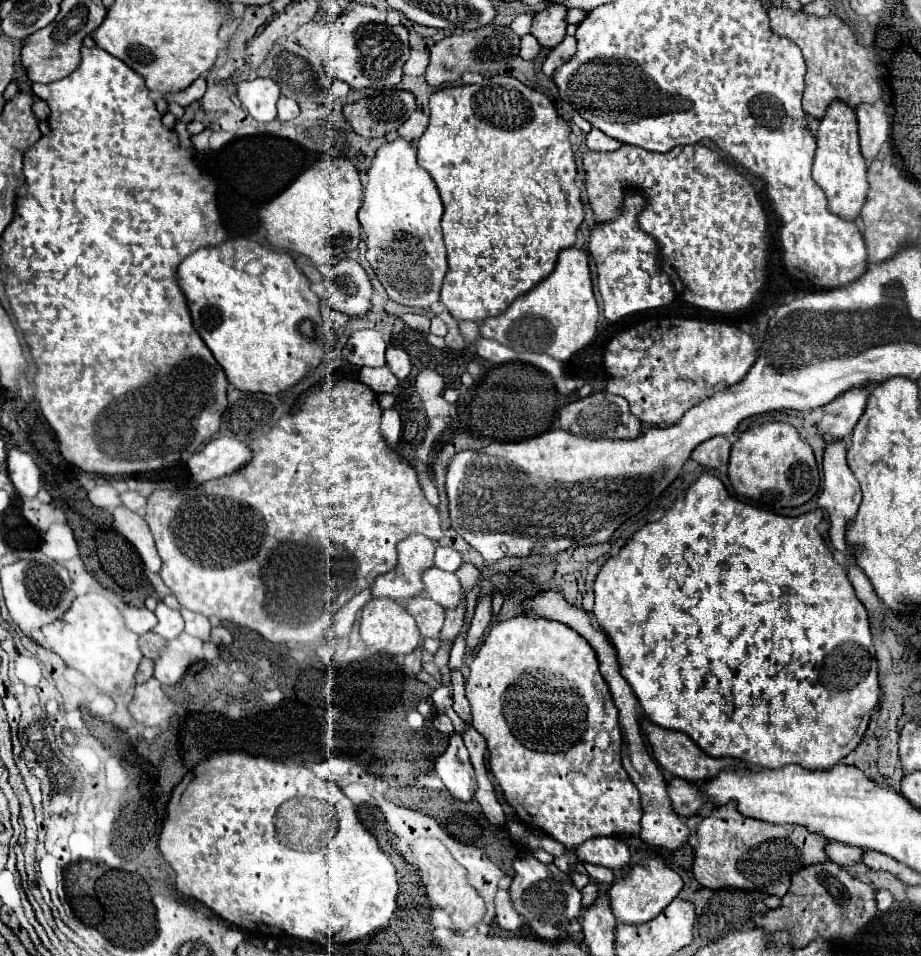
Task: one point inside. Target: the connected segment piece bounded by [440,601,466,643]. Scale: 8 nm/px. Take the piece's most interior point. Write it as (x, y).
(454, 617)

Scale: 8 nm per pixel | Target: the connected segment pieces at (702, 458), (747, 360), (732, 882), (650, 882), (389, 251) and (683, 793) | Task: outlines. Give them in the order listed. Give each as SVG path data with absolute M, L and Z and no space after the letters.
M726 437L708 439L708 441L700 443L692 453L692 459L696 463L700 463L704 467L712 467L712 469L726 465L728 457L730 457L730 441Z
M684 317L648 321L644 325L626 329L610 339L603 353L603 367L605 373L608 373L606 391L612 395L622 395L630 403L632 415L652 425L674 425L690 407L698 405L716 391L742 381L758 357L754 339L735 323Z
M730 803L716 807L696 829L696 851L694 851L694 865L692 875L694 879L708 887L708 889L722 889L722 887L738 887L738 889L758 889L768 895L782 897L790 887L790 877L800 869L814 861L828 861L824 853L824 845L828 841L822 835L814 835L800 825L770 825L764 821L756 821L752 817L744 817L738 809Z
M642 859L632 869L618 881L612 883L610 887L610 905L614 911L614 917L622 923L646 923L652 921L656 915L664 911L664 907L678 895L678 891L684 887L684 881L680 875L670 869L664 861L660 859Z
M392 141L380 147L368 171L368 185L364 187L364 203L360 207L358 219L366 233L366 243L368 243L366 259L374 267L380 283L384 285L392 301L418 309L430 309L436 301L440 301L440 287L448 267L446 249L442 241L442 227L440 227L442 213L444 207L432 177L428 175L426 169L422 169L416 163L416 147L406 141Z
M674 777L666 785L666 791L668 791L668 797L674 805L674 813L678 813L680 817L696 815L700 805L706 803L706 797L700 793L700 789L694 787L694 783L686 783L680 777Z

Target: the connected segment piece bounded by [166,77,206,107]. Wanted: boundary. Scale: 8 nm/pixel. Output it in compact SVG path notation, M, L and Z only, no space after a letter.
M198 77L190 87L186 87L182 93L176 93L176 95L166 97L166 101L176 101L176 103L180 103L182 107L186 107L186 105L190 105L192 101L198 101L204 93L206 93L206 79L204 79L204 77Z

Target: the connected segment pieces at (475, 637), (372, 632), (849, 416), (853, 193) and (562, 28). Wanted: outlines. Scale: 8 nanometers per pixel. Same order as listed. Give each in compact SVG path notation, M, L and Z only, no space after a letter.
M484 593L482 601L478 601L478 605L476 605L476 615L474 615L472 627L468 631L466 661L470 661L470 657L474 655L474 647L480 643L480 639L482 639L486 627L490 625L490 621L492 621L492 593Z
M370 599L364 605L360 619L360 635L368 647L376 647L378 651L386 651L390 655L408 655L422 641L414 617L410 617L410 613L406 613L406 609L394 599Z
M866 387L840 395L830 405L822 407L824 417L822 421L816 423L816 429L822 435L826 433L830 439L846 439L852 433L858 419L862 417L868 395L870 395L870 389Z
M832 101L816 133L816 159L812 167L814 181L824 189L830 211L842 219L854 221L866 201L868 181L866 181L866 161L858 149L858 119L854 117L854 107L844 101Z
M550 5L536 13L532 19L530 33L536 37L542 49L554 49L566 35L566 9L562 5Z

